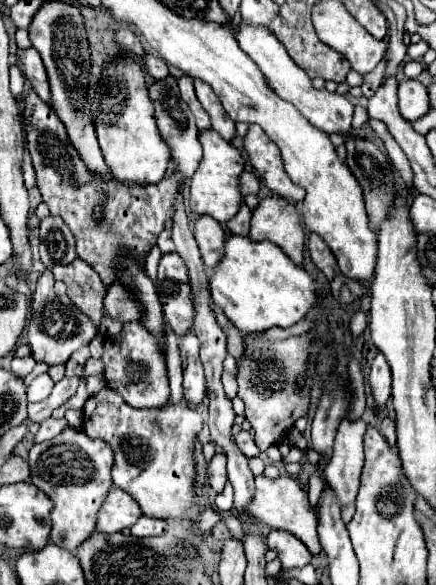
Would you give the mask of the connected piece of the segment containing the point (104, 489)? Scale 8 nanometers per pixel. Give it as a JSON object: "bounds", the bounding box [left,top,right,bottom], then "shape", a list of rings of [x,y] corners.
{"bounds":[28,428,114,552],"shape":[[[68,428],[64,430],[64,434],[48,442],[34,444],[28,462],[32,470],[30,478],[32,484],[54,500],[50,542],[64,550],[74,552],[96,530],[96,514],[112,486],[110,480],[110,468],[114,462],[112,448],[108,448],[106,442],[88,438],[82,430]]]}

